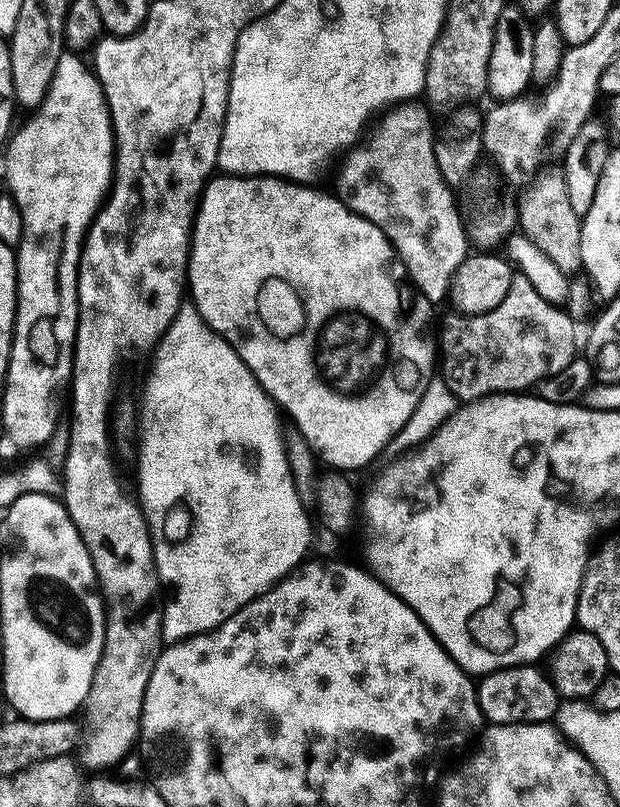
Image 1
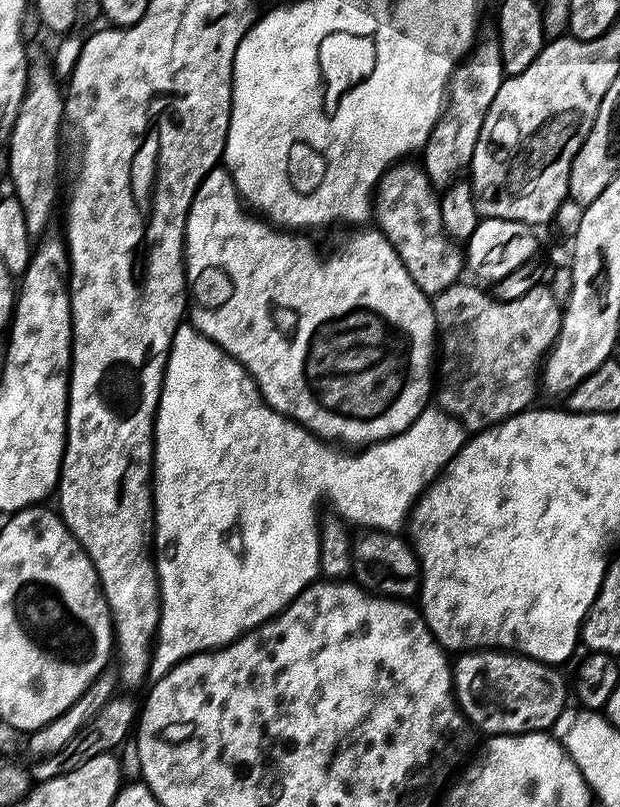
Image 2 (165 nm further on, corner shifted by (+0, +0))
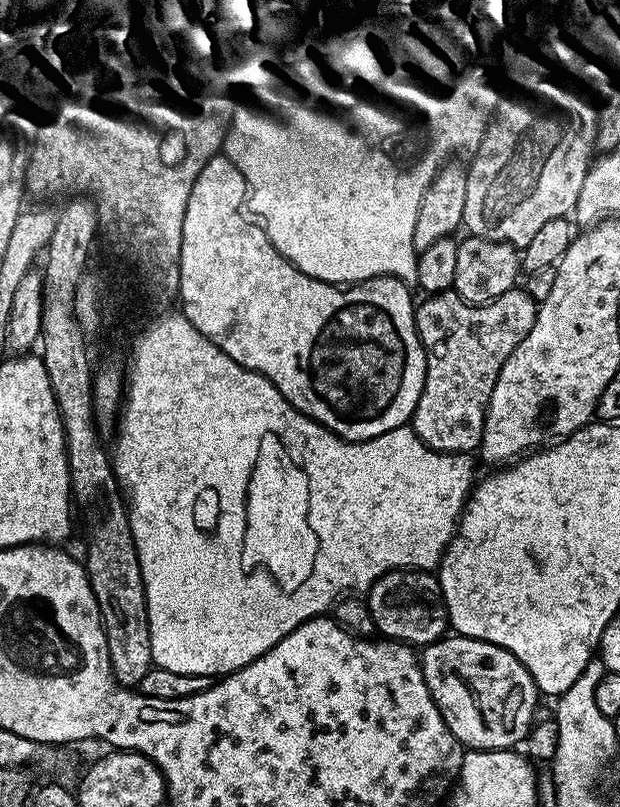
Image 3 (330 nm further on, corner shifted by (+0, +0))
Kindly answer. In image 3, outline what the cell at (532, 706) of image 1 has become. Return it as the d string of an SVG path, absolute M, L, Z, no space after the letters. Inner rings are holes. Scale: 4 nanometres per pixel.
M448 634L432 644L423 645L419 653L420 669L426 678L426 686L454 738L458 738L465 749L482 752L512 750L523 745L528 731L532 729L536 716L538 693L530 670L502 646L494 646L485 640L469 636Z

